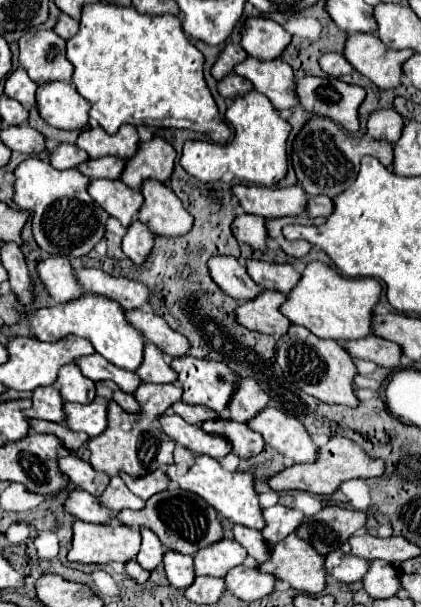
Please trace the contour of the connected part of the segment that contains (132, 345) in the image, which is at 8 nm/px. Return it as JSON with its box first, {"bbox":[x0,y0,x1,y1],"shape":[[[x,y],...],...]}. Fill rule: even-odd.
{"bbox":[28,294,146,370],"shape":[[[84,294],[82,298],[68,302],[64,306],[40,308],[32,318],[28,318],[28,324],[32,326],[34,336],[42,342],[56,342],[70,334],[82,336],[92,342],[98,354],[102,354],[106,360],[110,360],[118,368],[136,370],[144,360],[144,344],[146,344],[144,334],[126,320],[124,308],[120,304],[104,296]]]}

